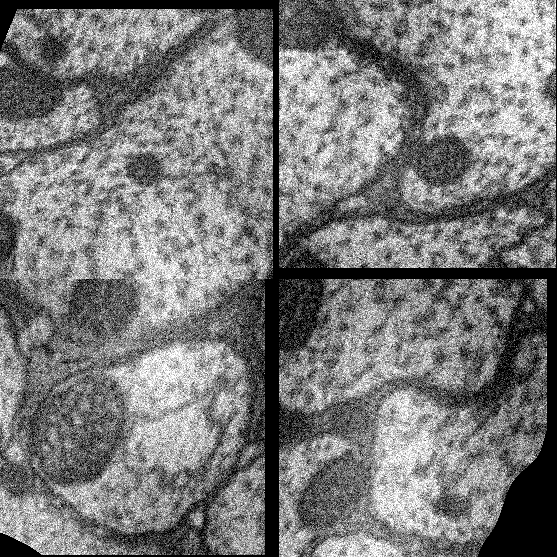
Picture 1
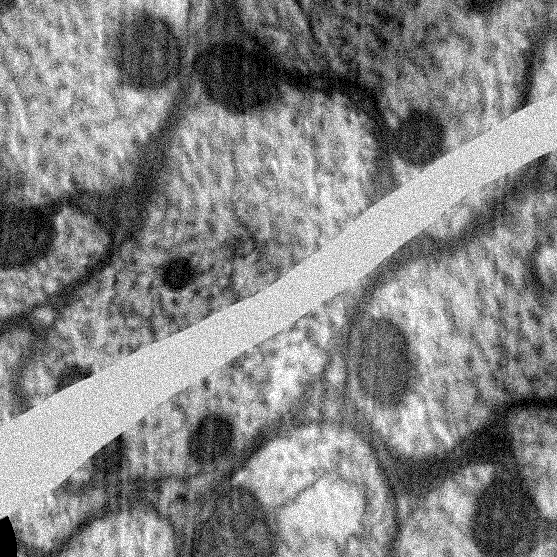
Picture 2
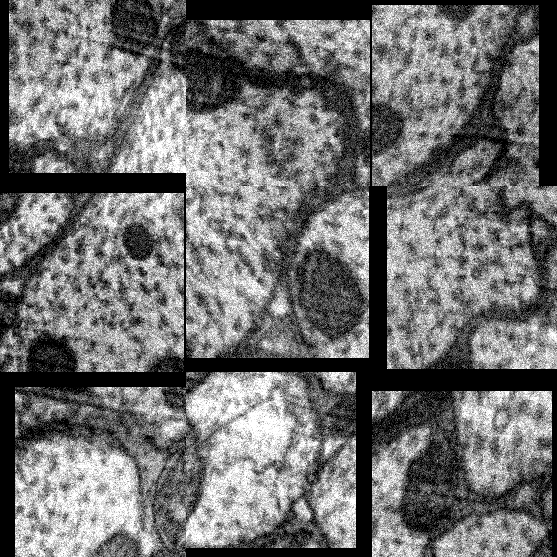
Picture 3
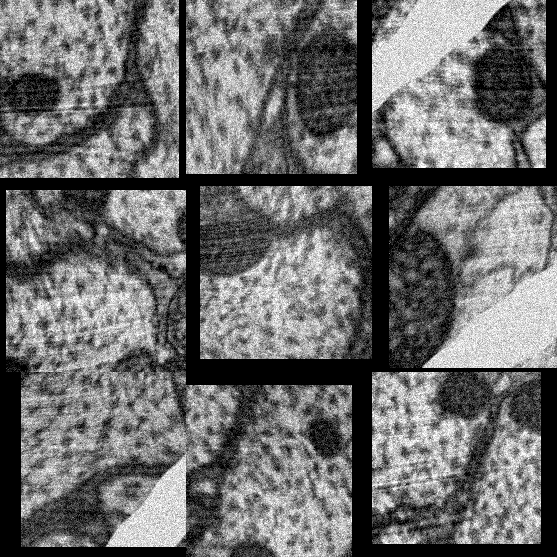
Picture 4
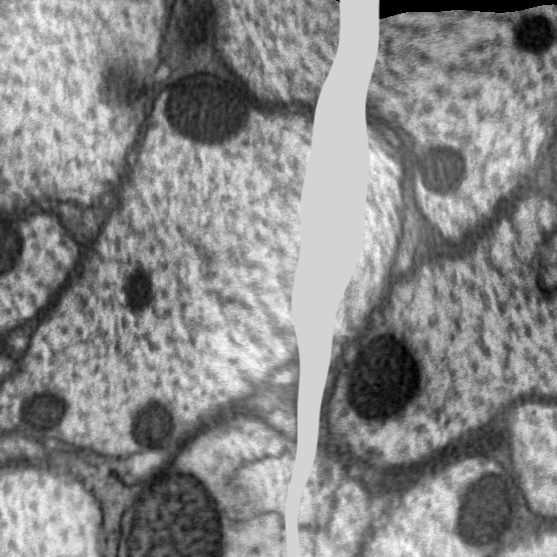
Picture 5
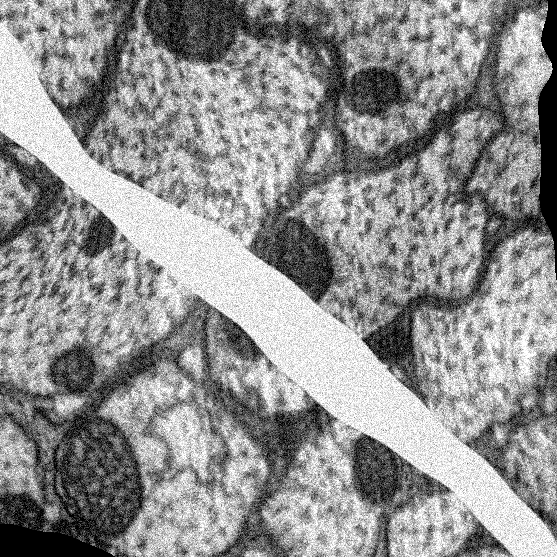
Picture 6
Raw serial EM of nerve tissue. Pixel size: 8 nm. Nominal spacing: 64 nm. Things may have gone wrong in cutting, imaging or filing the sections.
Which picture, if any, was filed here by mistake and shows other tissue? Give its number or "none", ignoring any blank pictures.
none

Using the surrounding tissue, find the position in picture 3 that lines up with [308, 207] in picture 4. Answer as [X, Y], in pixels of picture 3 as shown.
[298, 69]

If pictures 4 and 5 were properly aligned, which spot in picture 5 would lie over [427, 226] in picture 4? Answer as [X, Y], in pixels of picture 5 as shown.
[186, 465]

